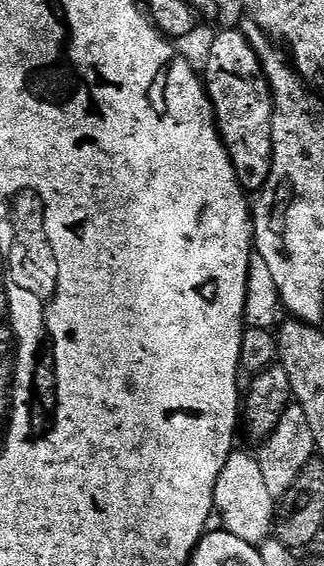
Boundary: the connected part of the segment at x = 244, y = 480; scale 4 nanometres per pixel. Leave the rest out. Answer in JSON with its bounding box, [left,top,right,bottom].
[215,450,277,545]

